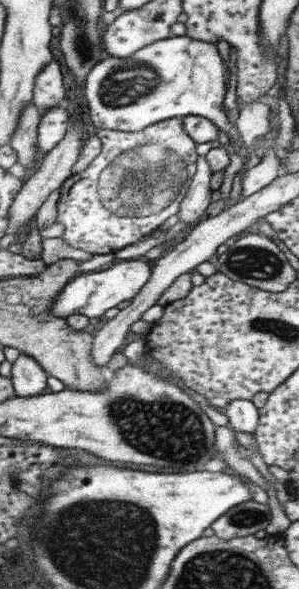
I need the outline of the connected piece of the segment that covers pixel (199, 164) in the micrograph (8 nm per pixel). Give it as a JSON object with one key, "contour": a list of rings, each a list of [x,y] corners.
{"contour":[[[204,156],[195,159],[195,172],[192,174],[191,182],[187,185],[183,197],[177,207],[179,222],[186,223],[185,226],[194,227],[204,217],[204,209],[210,203],[209,186],[211,169]]]}

